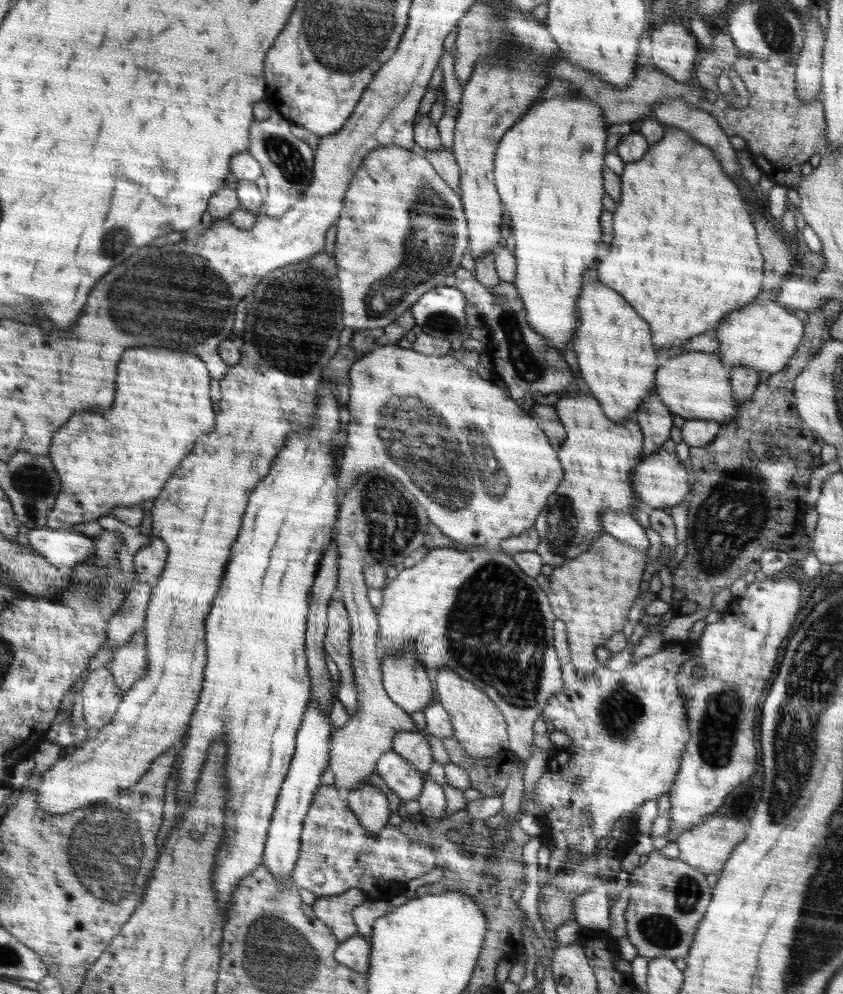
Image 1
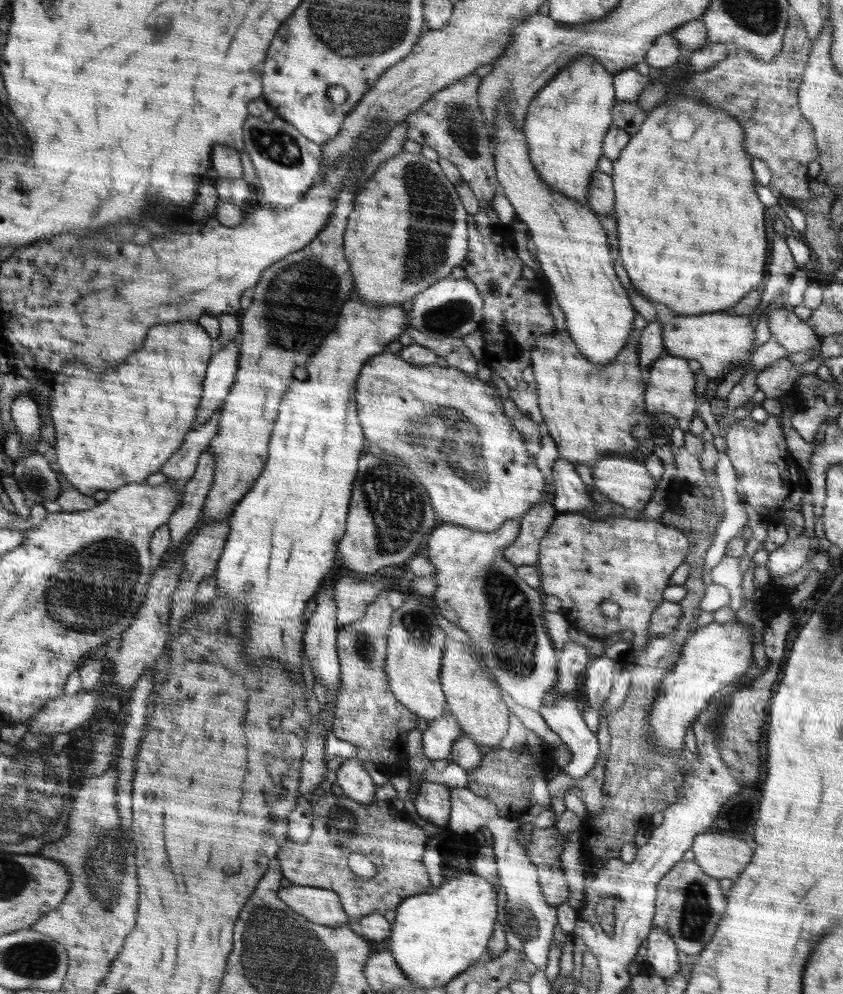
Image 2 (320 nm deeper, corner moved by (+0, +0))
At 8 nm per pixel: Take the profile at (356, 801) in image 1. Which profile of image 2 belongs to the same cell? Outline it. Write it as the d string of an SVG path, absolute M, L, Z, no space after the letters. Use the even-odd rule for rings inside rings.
M343 759L336 775L338 776L337 784L342 787L346 797L362 805L372 802L377 786L374 785L360 760Z

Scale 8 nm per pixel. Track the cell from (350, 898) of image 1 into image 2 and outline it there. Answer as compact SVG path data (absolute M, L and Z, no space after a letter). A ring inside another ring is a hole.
M292 885L289 888L280 888L277 897L310 922L328 926L351 924L336 892Z

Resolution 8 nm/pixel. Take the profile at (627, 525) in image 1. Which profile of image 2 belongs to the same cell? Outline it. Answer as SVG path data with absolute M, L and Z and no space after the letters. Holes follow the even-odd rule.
M557 456L552 464L552 478L554 479L552 492L556 495L552 505L558 513L576 513L594 504L588 486L566 458Z

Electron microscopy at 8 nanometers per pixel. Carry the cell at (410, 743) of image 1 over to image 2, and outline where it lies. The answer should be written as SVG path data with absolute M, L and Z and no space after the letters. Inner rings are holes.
M446 711L438 718L429 722L422 735L422 748L424 756L431 761L447 759L452 745L464 735L462 727L458 724L452 711Z

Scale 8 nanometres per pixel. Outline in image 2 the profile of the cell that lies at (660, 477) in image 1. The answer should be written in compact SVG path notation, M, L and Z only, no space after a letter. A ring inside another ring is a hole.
M608 456L595 460L591 466L594 490L628 511L643 510L651 500L657 480L650 477L645 464L636 459Z

